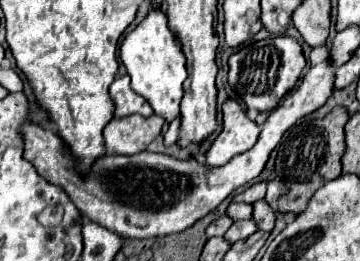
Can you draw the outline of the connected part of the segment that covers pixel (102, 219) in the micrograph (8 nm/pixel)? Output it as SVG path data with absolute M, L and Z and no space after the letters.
M329 58L317 66L311 66L305 78L301 80L299 88L295 88L283 100L283 104L271 110L267 122L263 124L257 144L219 168L199 164L193 158L179 160L169 154L155 154L145 150L133 156L101 156L91 164L87 172L79 174L79 160L69 152L65 142L55 132L45 130L37 124L23 126L25 158L35 164L37 172L45 180L61 186L67 192L67 196L73 200L83 218L97 222L123 238L169 236L187 230L193 222L201 220L205 214L215 210L239 186L257 178L283 134L299 118L315 112L327 102L327 98L333 92L335 70L337 66Z

